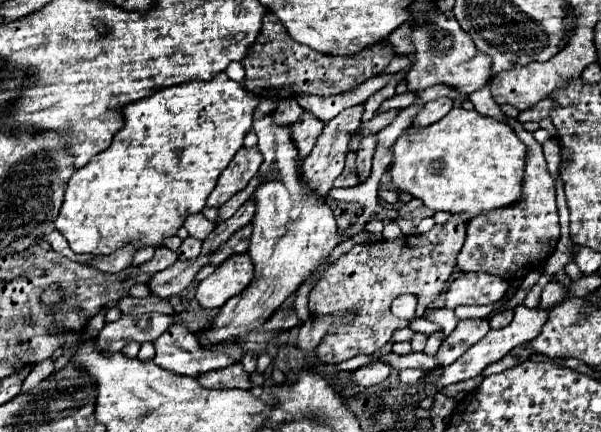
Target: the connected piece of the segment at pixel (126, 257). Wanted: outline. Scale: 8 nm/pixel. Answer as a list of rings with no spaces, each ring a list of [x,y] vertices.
[[[124,247],[122,251],[114,251],[114,255],[94,259],[94,261],[88,263],[88,265],[98,267],[100,271],[106,271],[106,273],[118,273],[118,271],[126,269],[126,265],[132,263],[136,251],[138,251],[138,247]]]

